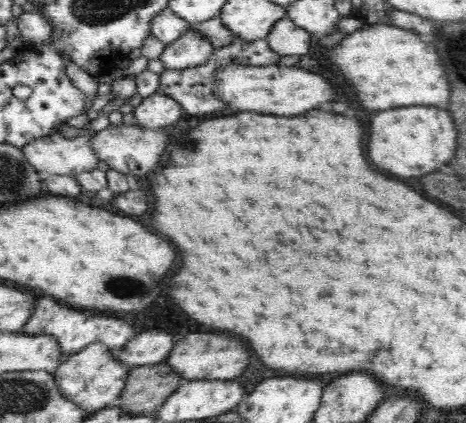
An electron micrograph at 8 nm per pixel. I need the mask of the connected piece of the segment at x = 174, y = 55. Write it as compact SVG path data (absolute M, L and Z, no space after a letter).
M192 27L180 39L167 45L160 59L165 69L186 69L202 65L214 50L214 44L199 29Z

